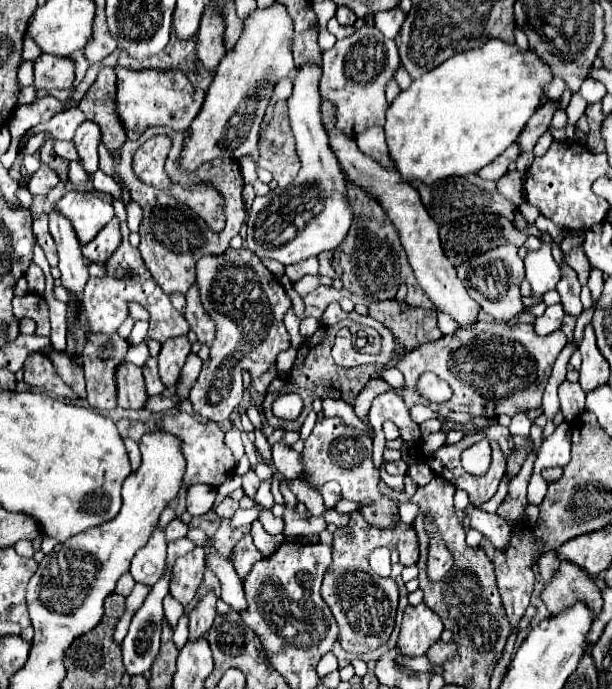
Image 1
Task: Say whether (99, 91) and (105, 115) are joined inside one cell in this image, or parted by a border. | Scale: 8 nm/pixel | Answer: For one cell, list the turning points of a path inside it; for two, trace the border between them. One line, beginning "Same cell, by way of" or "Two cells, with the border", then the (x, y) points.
Same cell, by way of (102, 103)

